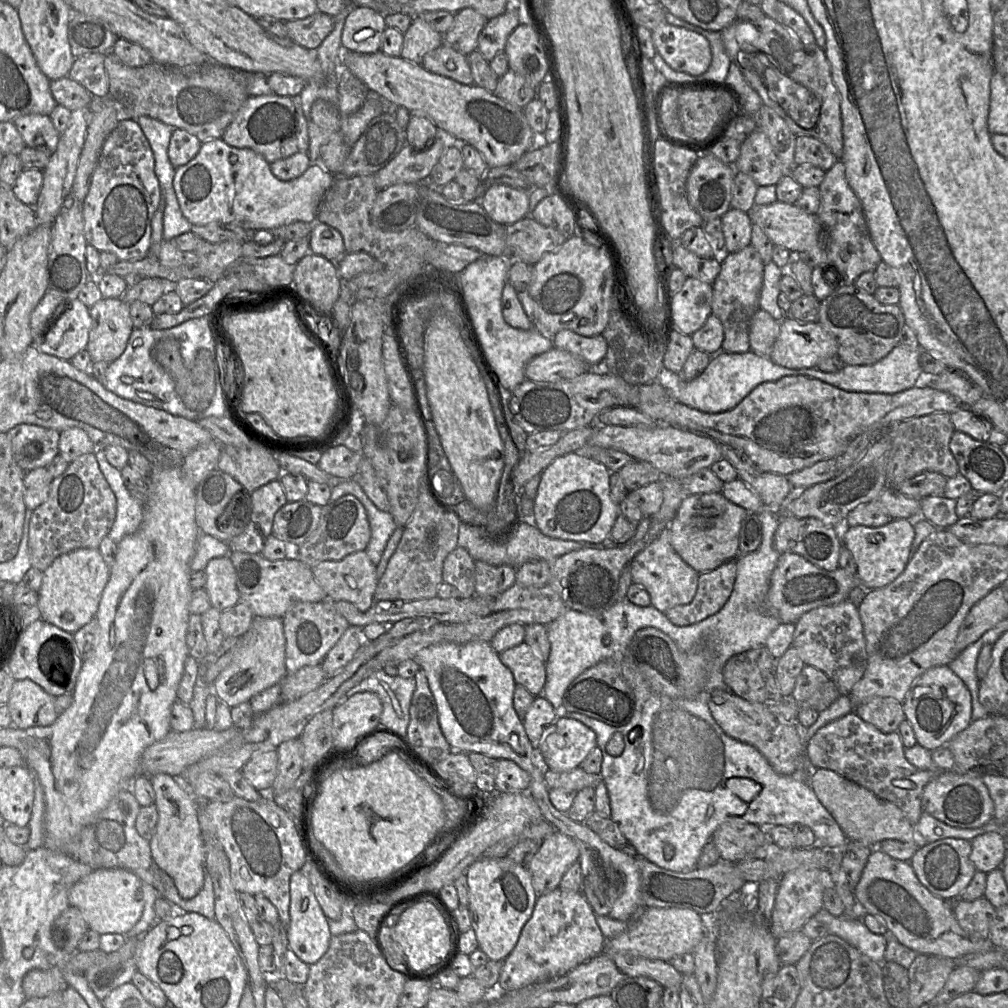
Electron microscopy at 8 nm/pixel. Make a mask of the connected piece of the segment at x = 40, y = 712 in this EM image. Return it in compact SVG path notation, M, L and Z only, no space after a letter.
M30 679L15 680L6 703L12 719L11 726L27 729L52 725L59 716L54 707L55 698Z

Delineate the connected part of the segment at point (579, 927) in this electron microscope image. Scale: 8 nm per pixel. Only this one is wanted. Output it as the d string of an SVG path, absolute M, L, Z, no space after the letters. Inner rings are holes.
M558 887L539 895L516 946L503 960L495 992L509 992L566 975L579 964L603 953L605 942L596 914L582 892Z

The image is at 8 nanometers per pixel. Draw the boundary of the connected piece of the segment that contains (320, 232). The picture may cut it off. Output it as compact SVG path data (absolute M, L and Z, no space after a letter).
M316 221L312 224L308 239L309 252L323 256L333 262L337 263L345 253L344 240L341 233L322 222Z

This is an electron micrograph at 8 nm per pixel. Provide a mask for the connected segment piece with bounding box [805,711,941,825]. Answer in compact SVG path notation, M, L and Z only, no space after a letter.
M854 711L819 728L807 741L805 752L812 769L824 768L832 770L872 791L880 799L894 803L901 809L912 825L919 821L923 812L922 793L924 787L941 772L935 767L918 769L910 764L905 757L905 747L898 731L884 733L874 725L865 722Z

